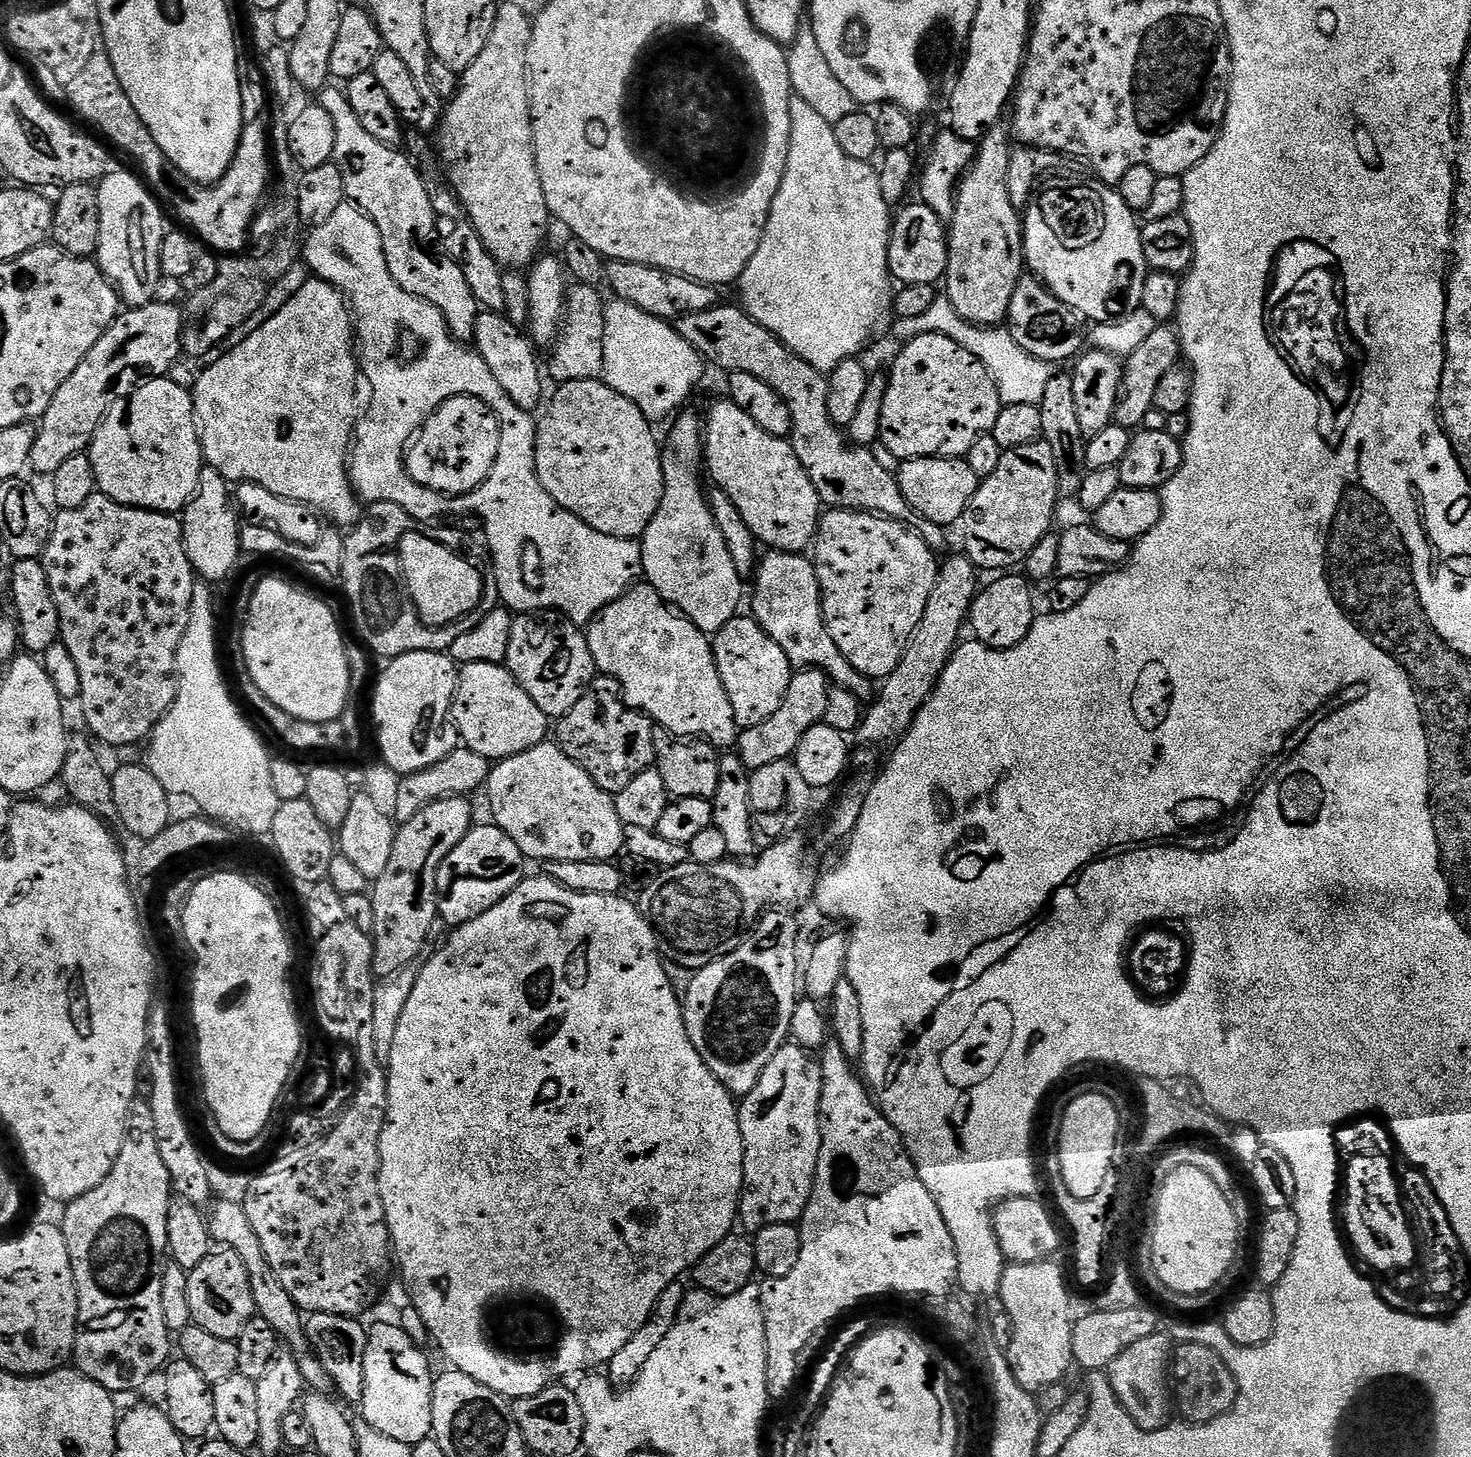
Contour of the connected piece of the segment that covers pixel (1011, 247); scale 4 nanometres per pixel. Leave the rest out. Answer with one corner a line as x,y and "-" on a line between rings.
997,126
984,135
976,149
976,158
967,172
960,178
954,193
952,219
947,225
948,233
948,271
946,298
962,314
968,324
981,326
1000,326
1007,321
1010,298
1025,275
1024,229
1021,213
1010,202
1010,190
1006,190
1006,170
1010,170
1013,145
1007,127

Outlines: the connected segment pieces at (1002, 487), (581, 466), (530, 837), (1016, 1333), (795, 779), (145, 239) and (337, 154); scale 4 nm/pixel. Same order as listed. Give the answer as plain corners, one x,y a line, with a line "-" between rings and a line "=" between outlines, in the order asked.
1037,442
1005,450
994,474
979,481
968,511
962,517
963,555
980,570
1012,570
1015,564
1016,567
1023,565
1034,546
1038,546
1053,527
1056,500
1061,499
1059,473
1054,450
1050,450
1048,444
=
603,379
570,381
556,389
536,426
536,473
540,485
558,506
582,518
586,526
594,526
594,530
614,538
640,540
664,493
662,448
658,440
656,444
653,425
630,398
622,398
622,394
610,390
=
555,742
539,744
522,754
499,761
488,773
487,792
488,808
493,816
491,819
497,828
518,842
518,850
522,850
529,861
612,862
621,855
625,824
619,820
615,799
603,792
590,778
590,774
586,774
586,770
582,770
582,766
571,760
=
1056,1262
1039,1264
1009,1263
1002,1274
998,1300
1001,1300
1002,1311
1012,1323
1012,1341
1006,1350
1008,1365
1014,1370
1014,1378
1028,1392
1039,1394
1052,1384
1061,1383
1068,1371
1073,1371
1072,1326
1073,1317
1068,1317
1068,1288
1064,1285
1064,1272
=
792,760
755,769
750,775
750,806
757,845
771,846
797,835
812,808
812,796
813,788
798,774
798,766
=
113,170
99,181
96,188
98,250
94,259
104,272
104,277
120,293
121,301
128,308
141,308
157,299
156,291
162,281
160,251
166,225
157,197
147,183
135,171
132,172
=
333,86
319,89
318,103
334,122
334,154
332,160
342,170
342,186
345,197
368,215
378,226
378,234
382,234
382,250
386,254
386,266
392,275
391,281
399,291
414,294
434,306
446,318
446,326
455,340
461,342
474,341
474,326
482,311
480,303
470,294
470,285
466,283
466,274
462,274
460,263
448,253
444,241
438,234
434,206
430,202
429,185
426,183
421,169
415,168
413,157
399,147
378,142
362,127
362,122
350,110
350,102
343,91

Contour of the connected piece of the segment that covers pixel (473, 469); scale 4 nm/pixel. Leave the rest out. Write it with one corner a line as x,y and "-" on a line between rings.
468,396
450,398
427,420
407,447
408,472
422,486
445,497
467,496
479,488
498,458
500,423
484,401

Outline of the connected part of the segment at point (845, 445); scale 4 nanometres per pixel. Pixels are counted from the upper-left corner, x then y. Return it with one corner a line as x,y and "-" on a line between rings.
723,304
710,310
698,310
694,314
679,317
674,324
676,332
682,334
682,338
686,338
688,347
698,350
698,354
704,357
711,367
713,364
714,367
721,368
721,373
724,374
730,372
754,374
754,378
766,382
766,386
770,386
770,390
774,390
774,394
778,394
778,398
782,398
782,402
786,402
792,419
790,437
792,449
798,462
802,462
810,482
814,482
814,490
818,490
821,505
832,510
871,512
877,516
887,516
889,520
899,520
900,523
911,526
934,550
940,550
944,544
945,529
941,525
930,523
926,518
917,516
913,508
906,502
895,475
888,472
886,466
878,463
875,451
871,447
853,446
848,436
830,418
828,376
814,366
810,366
810,362
798,358
798,354
790,351
773,332
766,330
758,322
754,322
754,318
750,318
743,307
731,308
730,305

